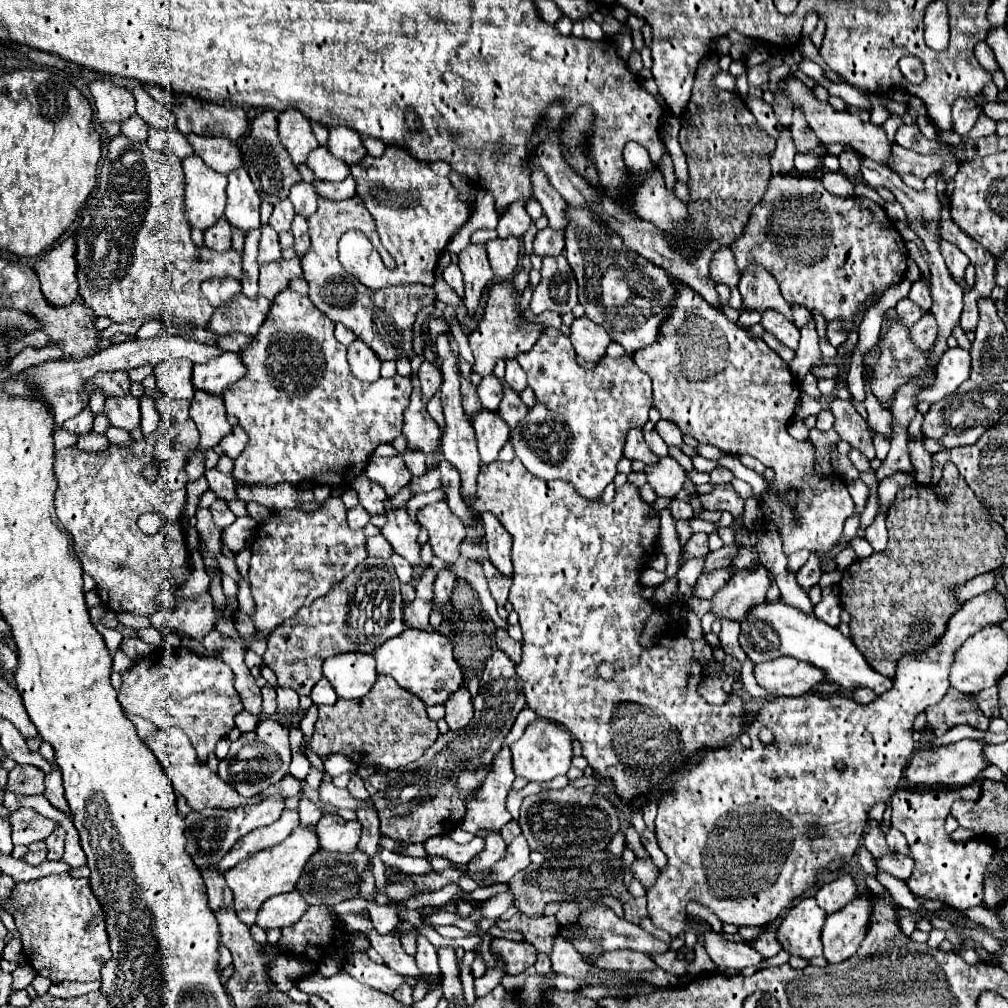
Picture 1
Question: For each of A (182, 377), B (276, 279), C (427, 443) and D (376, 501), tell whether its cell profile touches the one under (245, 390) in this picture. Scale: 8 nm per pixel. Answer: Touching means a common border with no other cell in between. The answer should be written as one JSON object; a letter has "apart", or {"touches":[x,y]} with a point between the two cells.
{"A":"apart","B":{"touches":[279,292]},"C":{"touches":[404,411]},"D":{"touches":[354,477]}}

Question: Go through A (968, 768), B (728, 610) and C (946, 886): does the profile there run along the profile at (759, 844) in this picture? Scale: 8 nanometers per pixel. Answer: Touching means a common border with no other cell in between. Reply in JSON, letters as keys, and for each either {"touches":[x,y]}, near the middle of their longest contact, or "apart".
{"A":{"touches":[907,765]},"B":"apart","C":{"touches":[894,793]}}

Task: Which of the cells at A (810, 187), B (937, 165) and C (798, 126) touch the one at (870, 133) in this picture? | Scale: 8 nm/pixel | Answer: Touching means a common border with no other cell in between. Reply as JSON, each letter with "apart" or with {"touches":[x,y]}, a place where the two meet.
{"A":"apart","B":{"touches":[889,154]},"C":{"touches":[808,123]}}

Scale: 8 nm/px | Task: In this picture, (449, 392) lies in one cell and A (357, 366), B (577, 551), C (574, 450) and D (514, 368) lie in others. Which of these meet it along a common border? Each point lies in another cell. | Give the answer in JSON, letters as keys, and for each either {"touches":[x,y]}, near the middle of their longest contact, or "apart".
{"A":"apart","B":{"touches":[476,482]},"C":"apart","D":"apart"}

